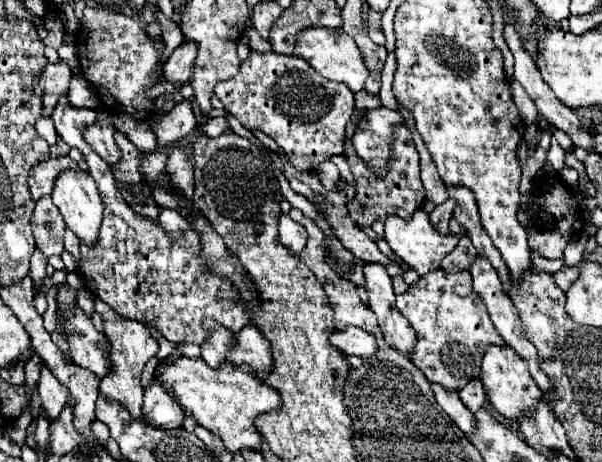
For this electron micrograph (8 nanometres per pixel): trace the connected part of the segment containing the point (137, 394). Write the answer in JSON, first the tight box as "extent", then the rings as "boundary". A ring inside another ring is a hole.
{"extent":[95,298,159,418],"boundary":[[[95,298],[95,312],[101,314],[103,322],[105,322],[105,330],[103,334],[109,338],[111,342],[111,374],[107,378],[101,380],[101,392],[111,398],[111,400],[117,400],[121,402],[129,414],[133,418],[139,418],[141,416],[141,406],[143,406],[143,390],[141,390],[141,372],[147,364],[147,360],[157,354],[159,350],[159,344],[157,340],[149,334],[147,326],[141,324],[141,322],[135,322],[135,320],[125,320],[121,318],[119,314],[115,314],[103,300]]]}

